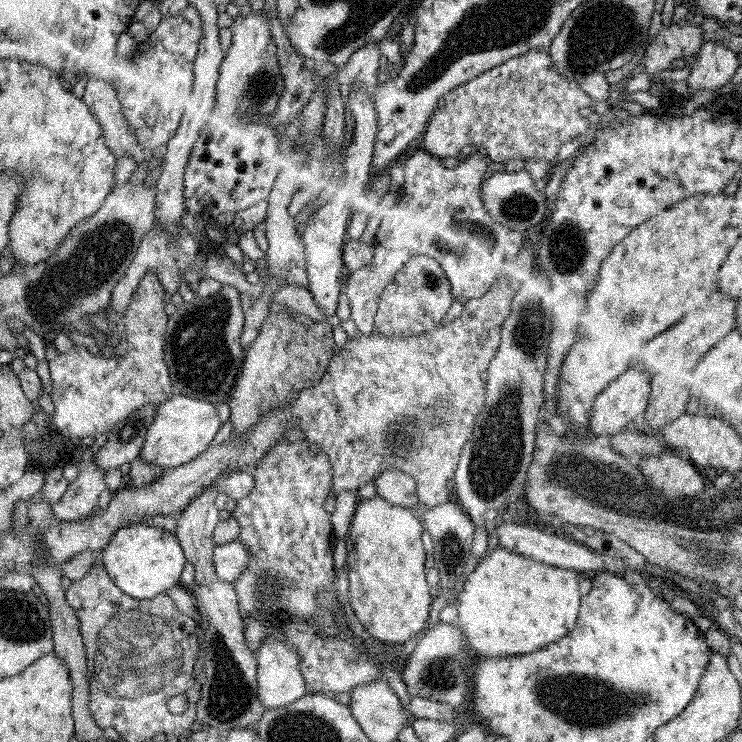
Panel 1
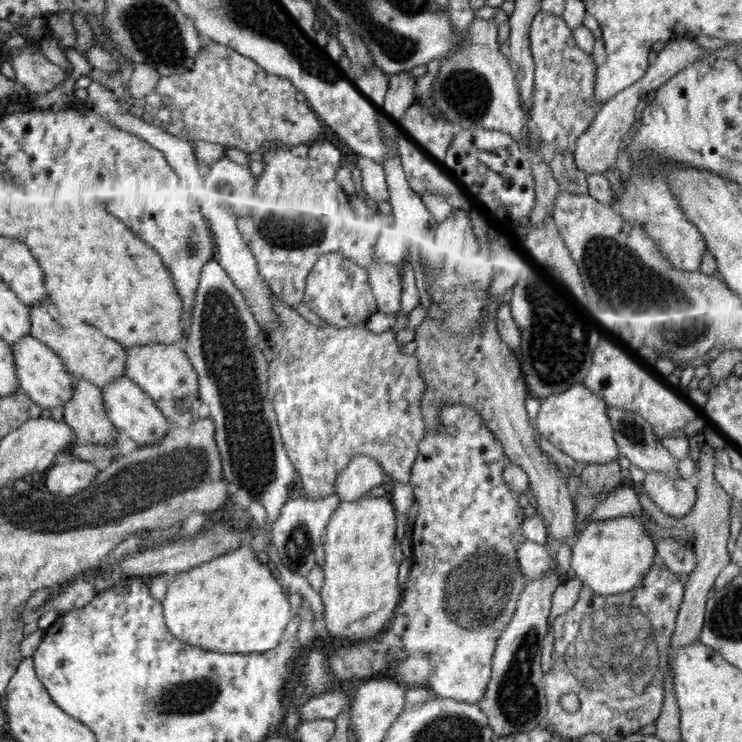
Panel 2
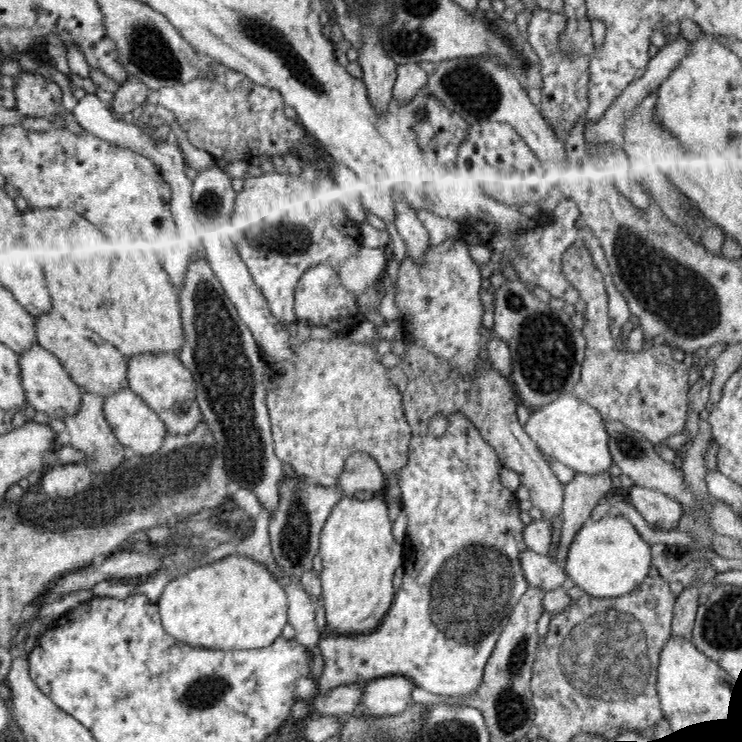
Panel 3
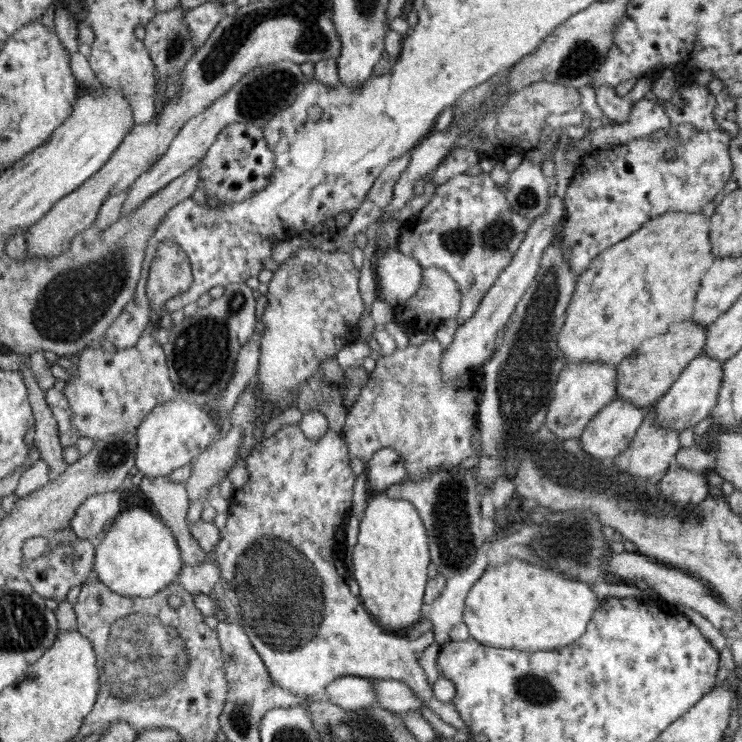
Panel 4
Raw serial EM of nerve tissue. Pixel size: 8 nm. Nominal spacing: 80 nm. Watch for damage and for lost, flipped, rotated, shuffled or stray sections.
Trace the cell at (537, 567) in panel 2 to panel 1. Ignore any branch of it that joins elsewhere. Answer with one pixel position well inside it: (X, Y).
(230, 560)

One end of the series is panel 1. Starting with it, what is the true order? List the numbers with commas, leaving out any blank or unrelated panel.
1, 2, 3, 4

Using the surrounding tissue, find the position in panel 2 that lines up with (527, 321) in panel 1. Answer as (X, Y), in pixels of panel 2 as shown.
(224, 318)

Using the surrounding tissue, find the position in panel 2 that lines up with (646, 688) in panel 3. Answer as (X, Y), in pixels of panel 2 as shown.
(653, 683)

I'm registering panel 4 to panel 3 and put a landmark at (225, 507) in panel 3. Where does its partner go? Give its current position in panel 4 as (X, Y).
(523, 508)

